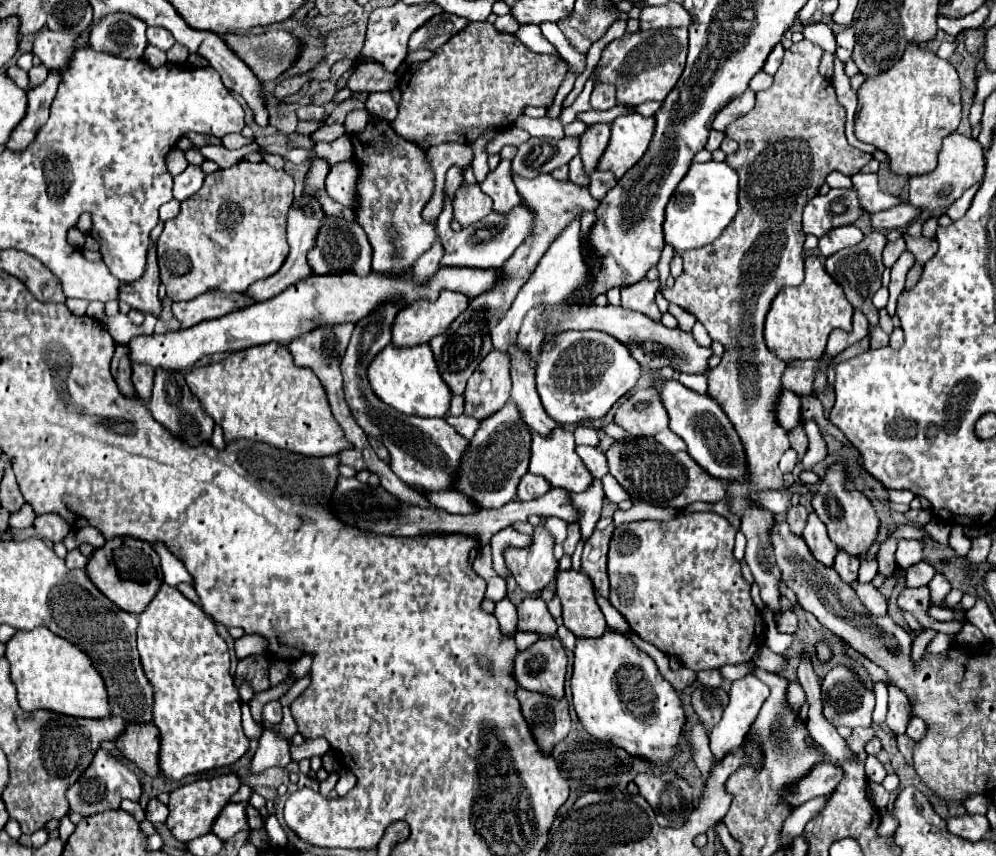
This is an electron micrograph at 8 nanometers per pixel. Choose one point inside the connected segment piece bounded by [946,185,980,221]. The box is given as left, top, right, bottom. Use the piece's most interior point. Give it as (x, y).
(958, 208)

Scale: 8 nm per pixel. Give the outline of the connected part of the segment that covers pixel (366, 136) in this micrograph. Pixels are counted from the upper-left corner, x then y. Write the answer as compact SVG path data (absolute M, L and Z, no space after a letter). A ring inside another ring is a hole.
M374 117L364 131L352 133L350 141L354 145L354 161L360 169L354 215L372 245L372 271L406 275L438 237L436 223L422 219L422 209L434 193L434 171L430 169L426 151L416 143L404 141L388 121Z

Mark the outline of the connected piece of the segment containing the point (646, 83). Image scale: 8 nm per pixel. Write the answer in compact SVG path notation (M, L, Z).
M684 27L624 33L602 51L602 59L598 63L598 83L612 83L616 87L618 103L626 107L634 107L644 101L662 101L682 75L686 53L688 29Z

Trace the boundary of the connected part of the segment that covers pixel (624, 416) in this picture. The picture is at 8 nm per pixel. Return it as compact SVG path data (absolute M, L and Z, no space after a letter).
M656 387L632 393L616 411L616 425L630 435L654 435L668 427L668 413Z

